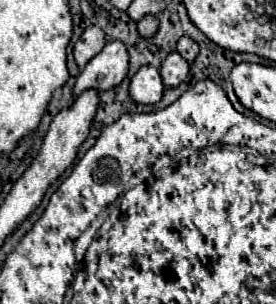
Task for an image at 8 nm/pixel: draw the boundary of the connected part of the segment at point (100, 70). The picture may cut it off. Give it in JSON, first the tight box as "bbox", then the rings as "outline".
{"bbox":[72,42,128,100],"outline":[[[106,42],[106,46],[86,64],[74,84],[72,100],[84,90],[110,90],[128,76],[128,50],[120,42]]]}

